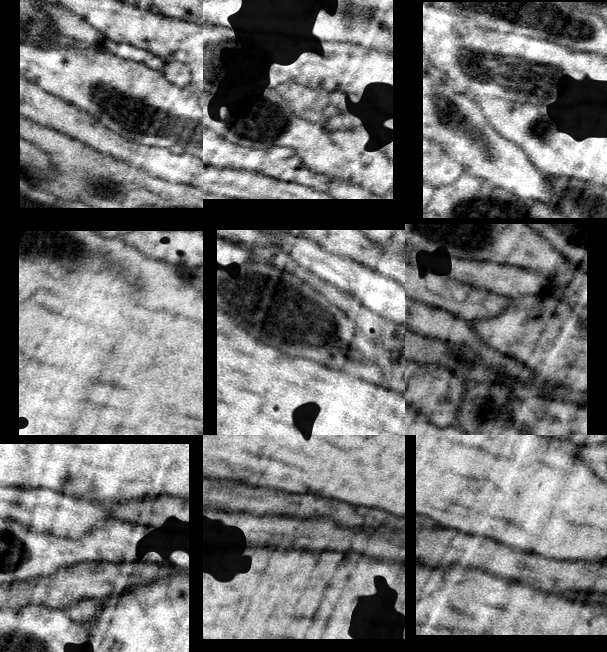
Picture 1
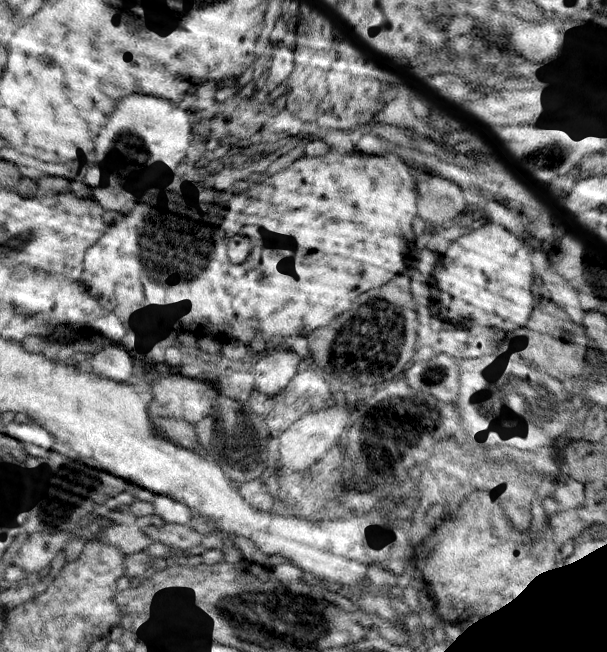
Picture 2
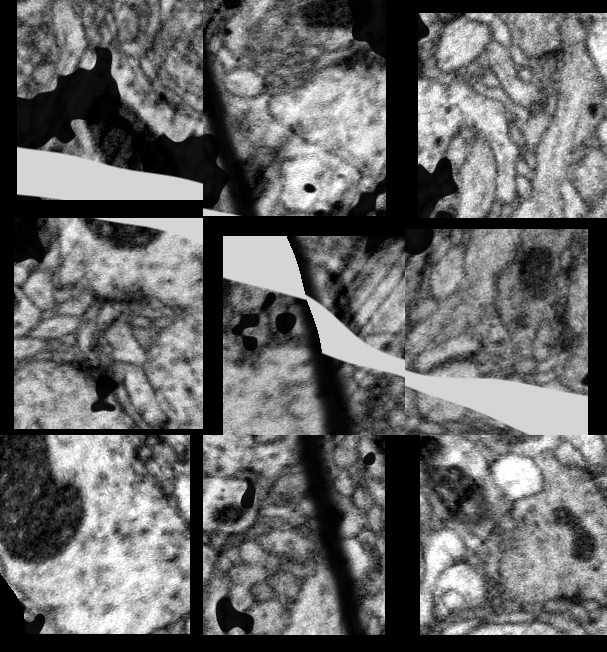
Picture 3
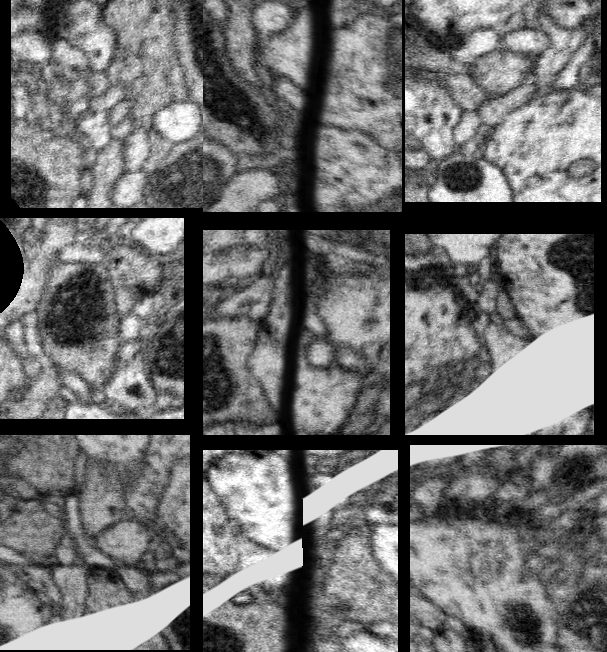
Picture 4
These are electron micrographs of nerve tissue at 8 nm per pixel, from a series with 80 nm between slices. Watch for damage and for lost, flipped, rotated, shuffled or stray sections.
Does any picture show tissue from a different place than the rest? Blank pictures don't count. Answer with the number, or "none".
1

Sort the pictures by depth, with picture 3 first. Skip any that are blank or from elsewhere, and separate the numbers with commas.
3, 4, 2

